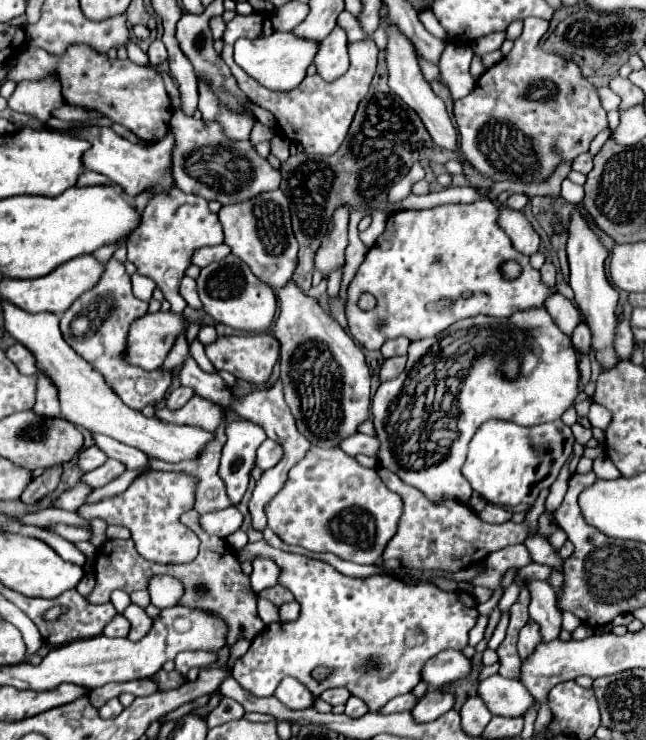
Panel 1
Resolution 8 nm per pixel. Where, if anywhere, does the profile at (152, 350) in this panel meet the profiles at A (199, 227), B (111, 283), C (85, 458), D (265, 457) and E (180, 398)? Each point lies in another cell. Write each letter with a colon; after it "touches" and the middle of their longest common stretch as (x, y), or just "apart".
A: touches (175, 313)
B: touches (127, 346)
C: apart
D: apart
E: apart

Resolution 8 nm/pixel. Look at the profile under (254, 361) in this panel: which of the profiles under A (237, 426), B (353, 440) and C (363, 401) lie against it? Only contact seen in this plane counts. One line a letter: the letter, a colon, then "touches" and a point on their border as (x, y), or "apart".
A: apart
B: apart
C: touches (277, 341)

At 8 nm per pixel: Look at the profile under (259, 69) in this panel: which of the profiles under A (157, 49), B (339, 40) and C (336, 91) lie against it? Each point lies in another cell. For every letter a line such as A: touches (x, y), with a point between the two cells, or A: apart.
A: apart
B: touches (316, 53)
C: touches (253, 77)

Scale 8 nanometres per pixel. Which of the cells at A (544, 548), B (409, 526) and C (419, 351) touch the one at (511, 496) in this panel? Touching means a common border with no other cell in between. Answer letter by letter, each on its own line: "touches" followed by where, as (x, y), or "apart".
A: apart
B: touches (539, 493)
C: touches (477, 430)

